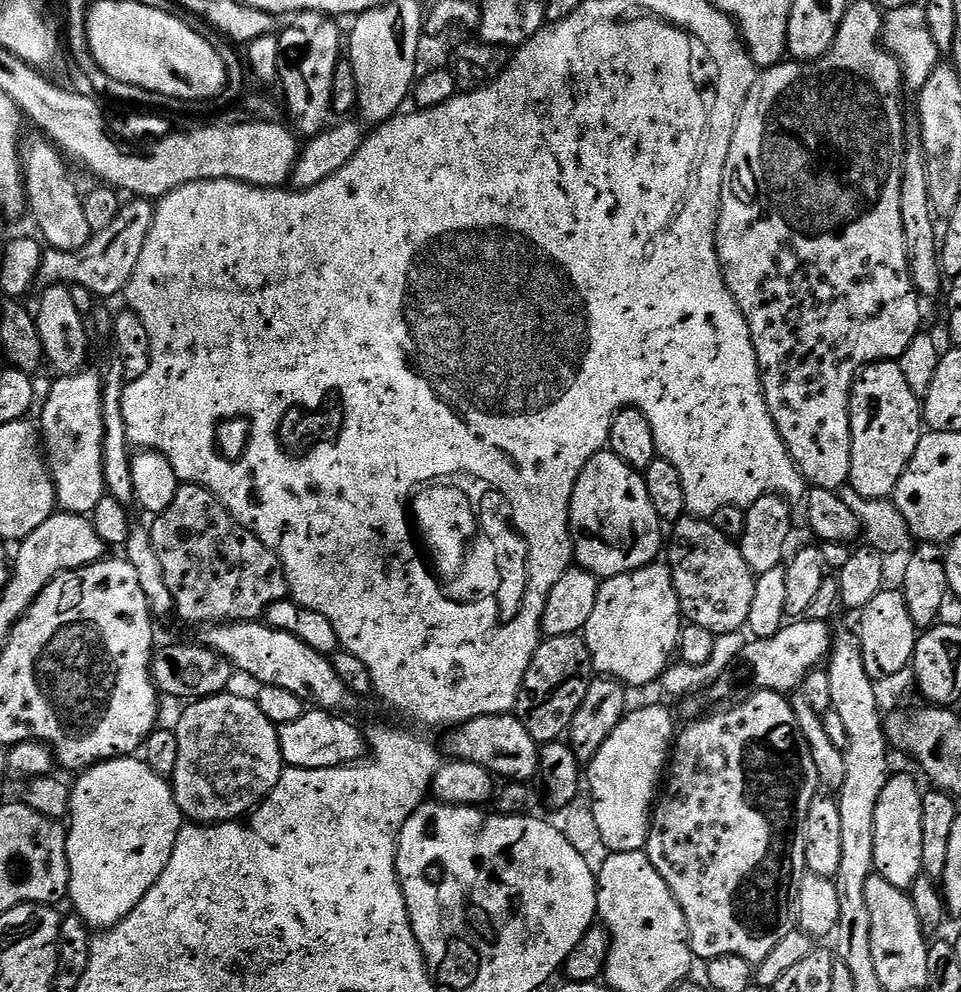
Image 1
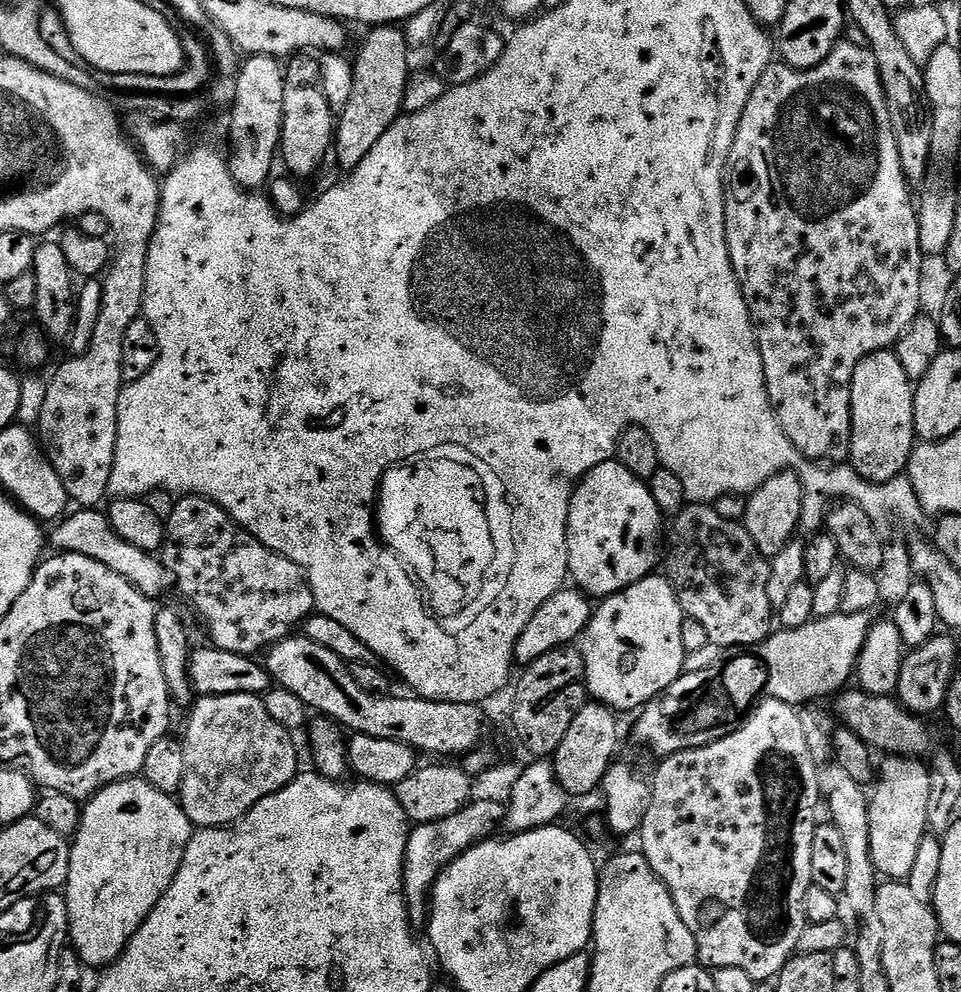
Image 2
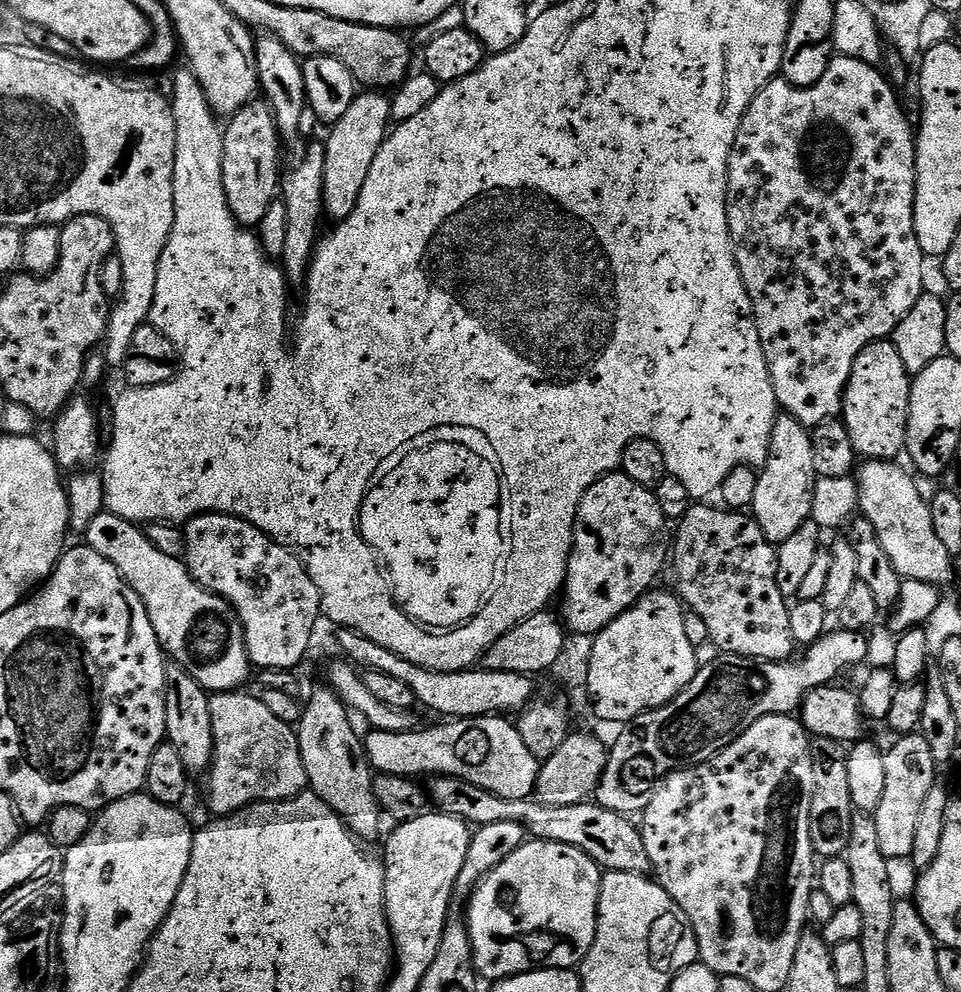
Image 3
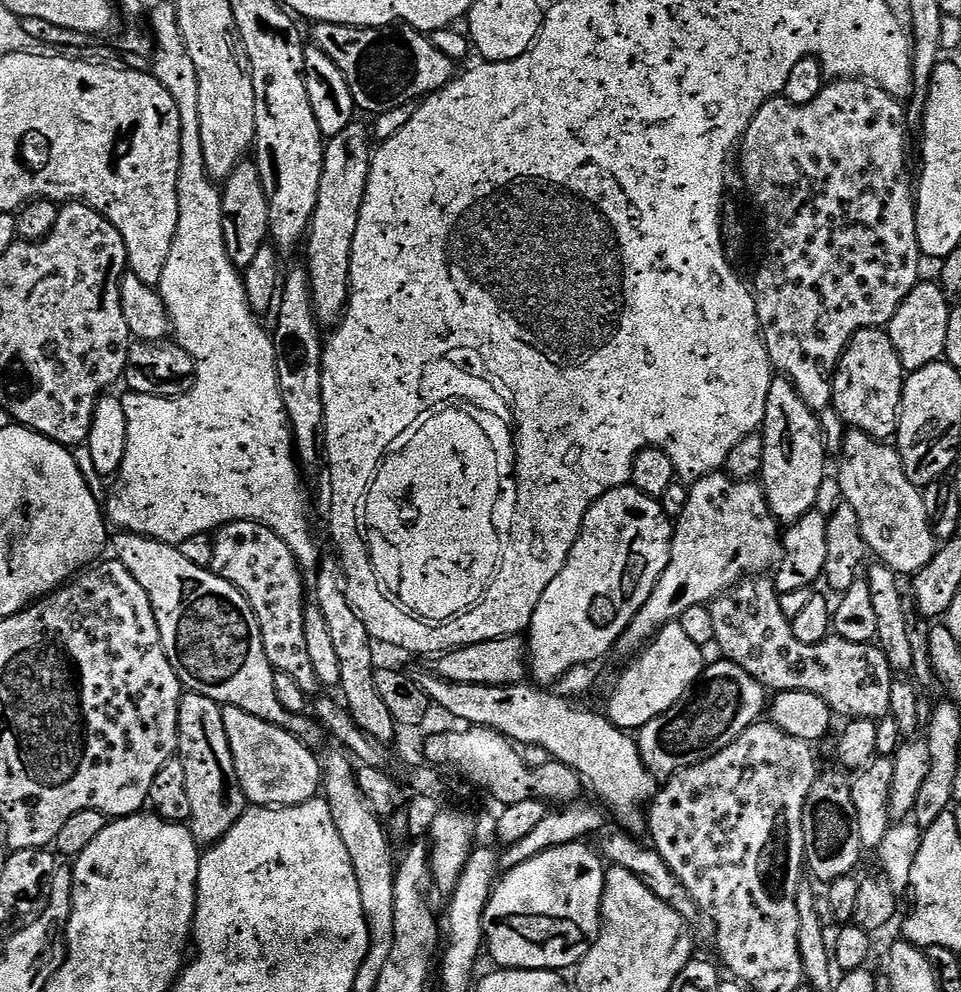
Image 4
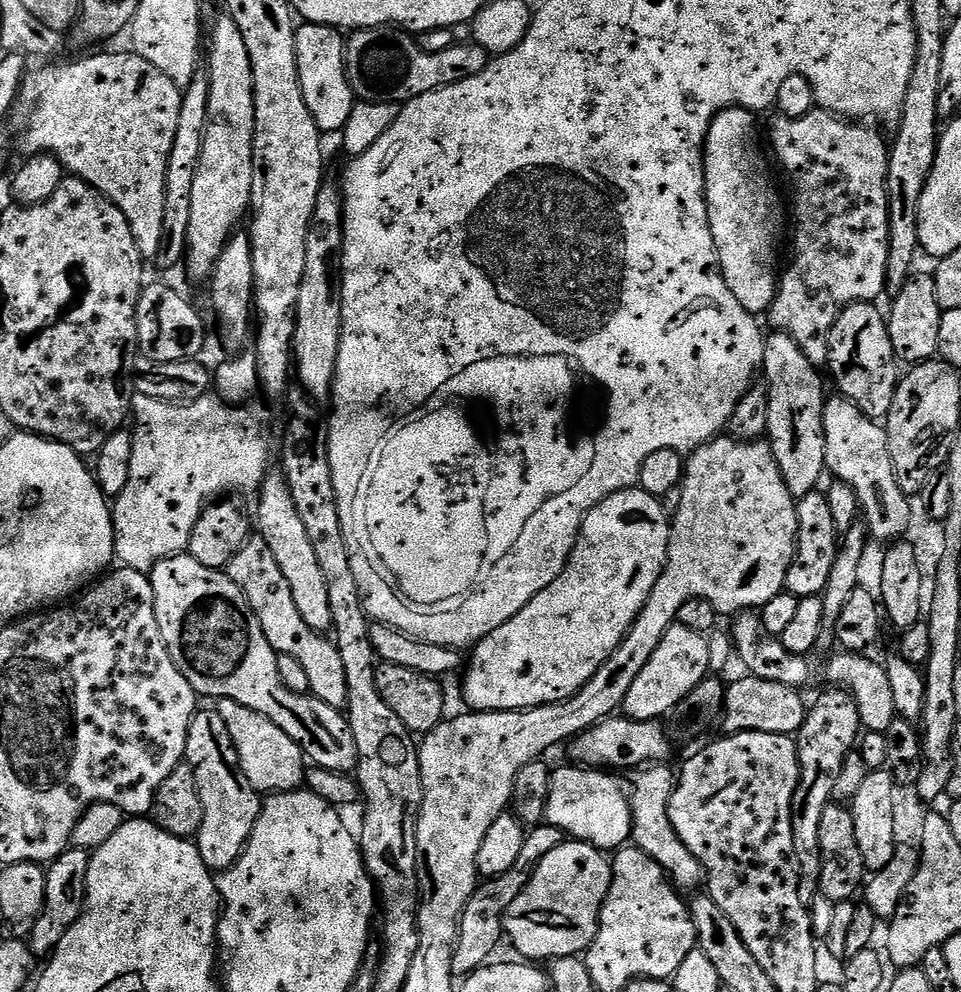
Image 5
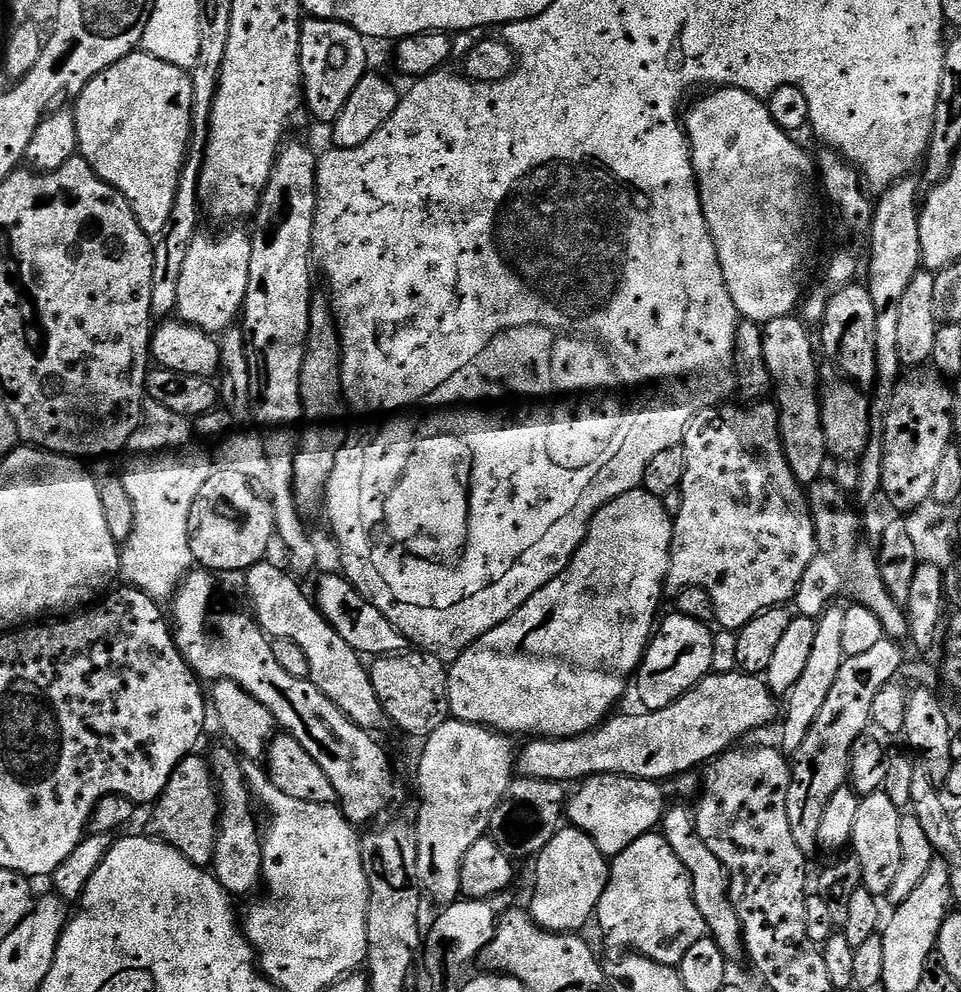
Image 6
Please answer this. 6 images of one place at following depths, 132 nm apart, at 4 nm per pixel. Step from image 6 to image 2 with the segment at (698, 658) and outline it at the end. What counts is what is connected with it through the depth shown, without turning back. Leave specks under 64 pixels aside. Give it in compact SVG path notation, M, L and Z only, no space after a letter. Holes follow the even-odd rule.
M660 574L642 578L626 590L603 597L595 605L592 621L586 626L578 644L582 658L586 662L589 697L595 703L605 704L613 712L623 714L632 711L635 713L654 697L663 696L668 687L685 673L686 653L682 646L682 622L685 618L671 581Z

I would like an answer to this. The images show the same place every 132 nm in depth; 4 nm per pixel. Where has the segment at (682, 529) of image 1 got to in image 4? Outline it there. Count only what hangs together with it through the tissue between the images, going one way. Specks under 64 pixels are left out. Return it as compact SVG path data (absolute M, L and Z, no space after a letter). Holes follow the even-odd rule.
M746 578L718 596L708 609L714 640L722 648L724 658L742 666L765 689L818 694L837 717L879 721L891 713L894 673L883 648L875 643L846 642L835 634L817 644L800 642L793 634L789 617L782 614L773 579Z

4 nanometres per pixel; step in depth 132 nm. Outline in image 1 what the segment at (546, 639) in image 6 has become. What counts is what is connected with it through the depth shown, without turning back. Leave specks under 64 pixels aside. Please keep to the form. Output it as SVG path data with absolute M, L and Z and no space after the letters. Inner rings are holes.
M610 450L594 454L594 458L586 462L582 474L578 474L578 482L574 482L574 494L570 498L568 527L572 530L575 563L601 581L657 563L659 556L656 555L666 544L666 532L660 529L662 521L654 510L654 502L650 502L650 490L646 490L643 475L626 466L626 462Z

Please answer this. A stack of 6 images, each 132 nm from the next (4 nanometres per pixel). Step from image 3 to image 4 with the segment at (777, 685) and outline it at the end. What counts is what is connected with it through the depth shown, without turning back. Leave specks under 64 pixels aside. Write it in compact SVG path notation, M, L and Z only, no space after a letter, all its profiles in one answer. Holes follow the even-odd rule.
M723 658L709 664L701 672L689 692L682 694L682 698L678 698L678 702L674 702L670 710L666 710L644 728L639 729L640 757L643 758L649 772L657 778L671 778L692 764L700 764L704 760L709 760L714 754L726 750L726 746L730 746L743 732L748 731L753 724L757 723L763 717L760 716L763 712L765 715L766 696L764 700L764 695L766 695L765 687L734 661Z

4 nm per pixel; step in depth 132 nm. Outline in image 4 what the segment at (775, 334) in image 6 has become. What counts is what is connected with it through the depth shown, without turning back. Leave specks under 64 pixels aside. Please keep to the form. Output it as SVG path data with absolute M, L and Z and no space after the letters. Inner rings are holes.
M787 378L773 379L766 398L766 414L762 425L764 461L759 483L764 489L768 508L781 525L798 522L813 511L818 494L825 491L824 436L820 433L821 417L802 402L796 388Z

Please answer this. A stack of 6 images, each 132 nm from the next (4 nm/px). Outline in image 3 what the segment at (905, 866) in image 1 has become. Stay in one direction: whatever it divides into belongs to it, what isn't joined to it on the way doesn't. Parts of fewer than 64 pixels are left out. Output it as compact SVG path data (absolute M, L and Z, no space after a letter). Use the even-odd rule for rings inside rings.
M916 734L904 736L901 740L894 741L889 748L883 749L883 753L886 782L882 786L882 794L870 805L874 814L874 827L878 834L878 850L882 850L885 861L907 861L914 850L914 830L918 830L918 818L922 814L922 806L926 802L926 798L933 795L935 788L932 787L936 784L938 770L934 766L934 762L930 762L930 753L920 741L919 735Z

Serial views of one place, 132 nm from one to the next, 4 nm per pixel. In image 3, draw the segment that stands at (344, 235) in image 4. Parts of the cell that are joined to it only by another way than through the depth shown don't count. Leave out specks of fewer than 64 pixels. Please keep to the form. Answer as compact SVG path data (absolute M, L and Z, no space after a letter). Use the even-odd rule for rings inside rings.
M364 90L361 91L355 98L354 102L350 102L350 110L346 110L346 114L342 114L342 118L338 118L338 122L331 125L328 140L323 141L324 149L326 150L326 174L324 175L324 211L327 219L332 222L339 222L350 218L350 214L354 214L354 206L358 206L358 198L362 194L362 186L366 186L366 174L370 174L370 166L374 166L374 158L378 158L378 150L382 150L382 142L387 140L390 131L390 125L393 123L392 118L392 102L391 99L383 91L380 90Z

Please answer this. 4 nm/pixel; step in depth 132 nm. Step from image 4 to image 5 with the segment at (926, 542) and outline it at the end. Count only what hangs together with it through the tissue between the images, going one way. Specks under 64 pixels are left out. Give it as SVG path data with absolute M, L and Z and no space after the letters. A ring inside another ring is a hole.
M839 394L829 395L824 402L824 433L826 434L826 458L824 467L832 472L839 483L850 486L860 503L863 521L868 525L871 539L884 540L883 542L895 542L905 535L910 526L910 518L914 511L913 501L904 495L898 486L896 467L890 454L888 434L883 423L871 420L854 402L850 402L845 396Z

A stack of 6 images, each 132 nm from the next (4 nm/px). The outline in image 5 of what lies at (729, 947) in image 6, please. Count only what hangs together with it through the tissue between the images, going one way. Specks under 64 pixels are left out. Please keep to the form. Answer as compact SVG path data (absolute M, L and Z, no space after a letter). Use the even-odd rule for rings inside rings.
M661 762L635 773L636 781L633 782L632 788L630 784L630 799L632 801L631 843L635 847L641 848L650 858L654 858L654 862L658 862L658 866L664 868L668 879L681 893L692 894L699 889L696 888L699 884L701 887L705 883L706 877L698 858L694 858L694 854L690 854L690 850L686 850L686 842L682 842L682 838L678 838L670 820L668 807L672 791L676 789L678 776L675 771L671 772L667 768L668 766L667 763Z

